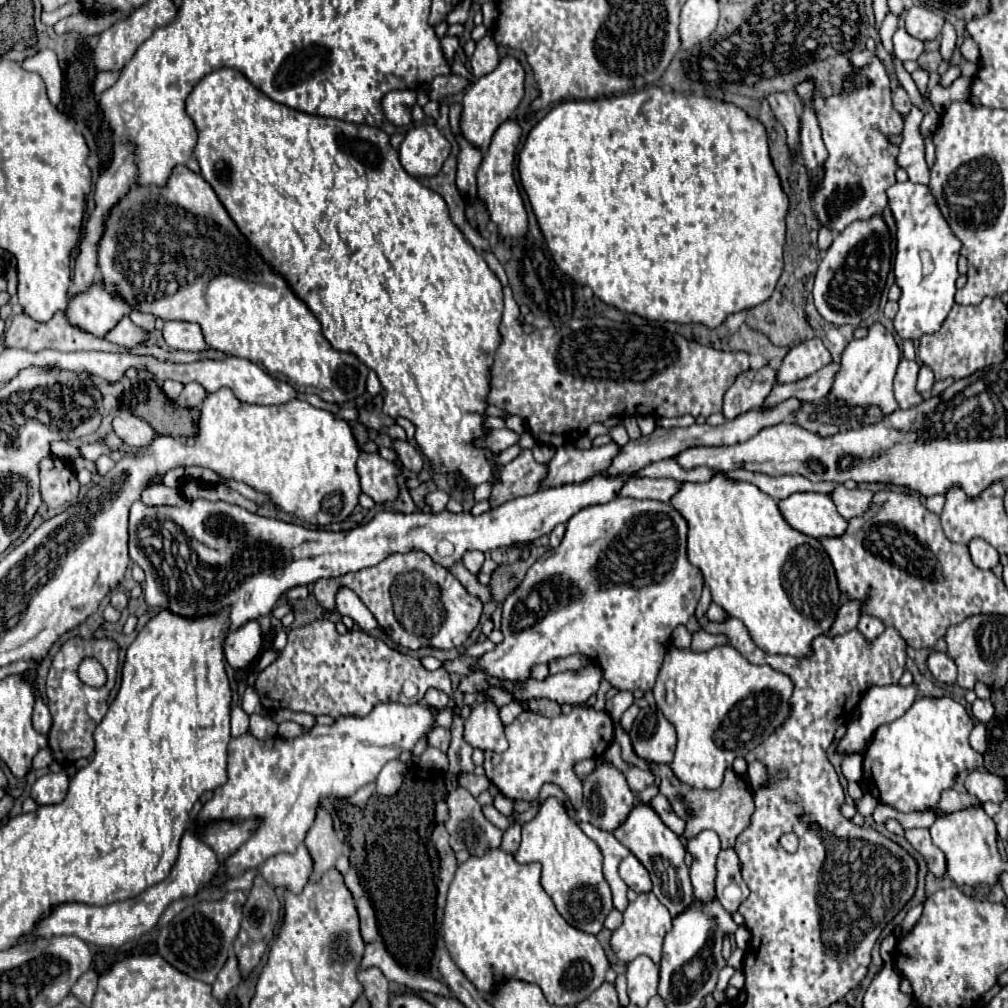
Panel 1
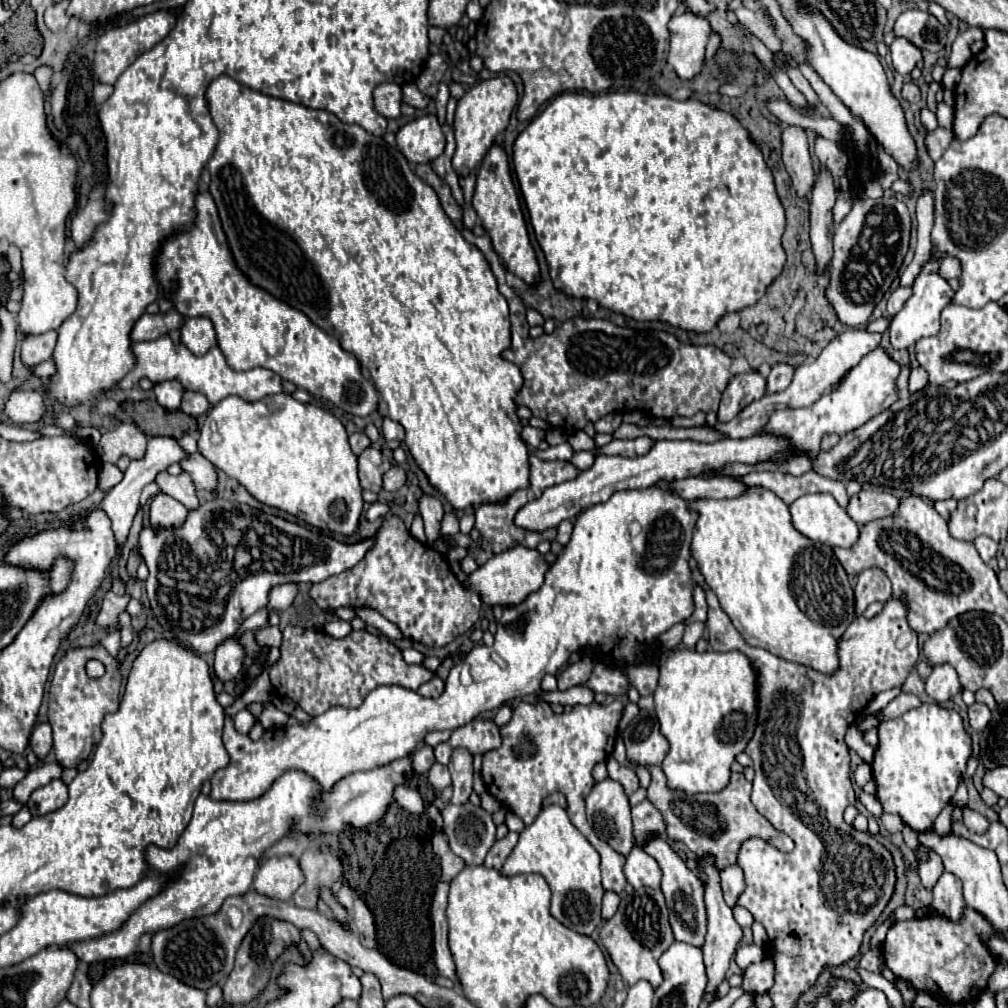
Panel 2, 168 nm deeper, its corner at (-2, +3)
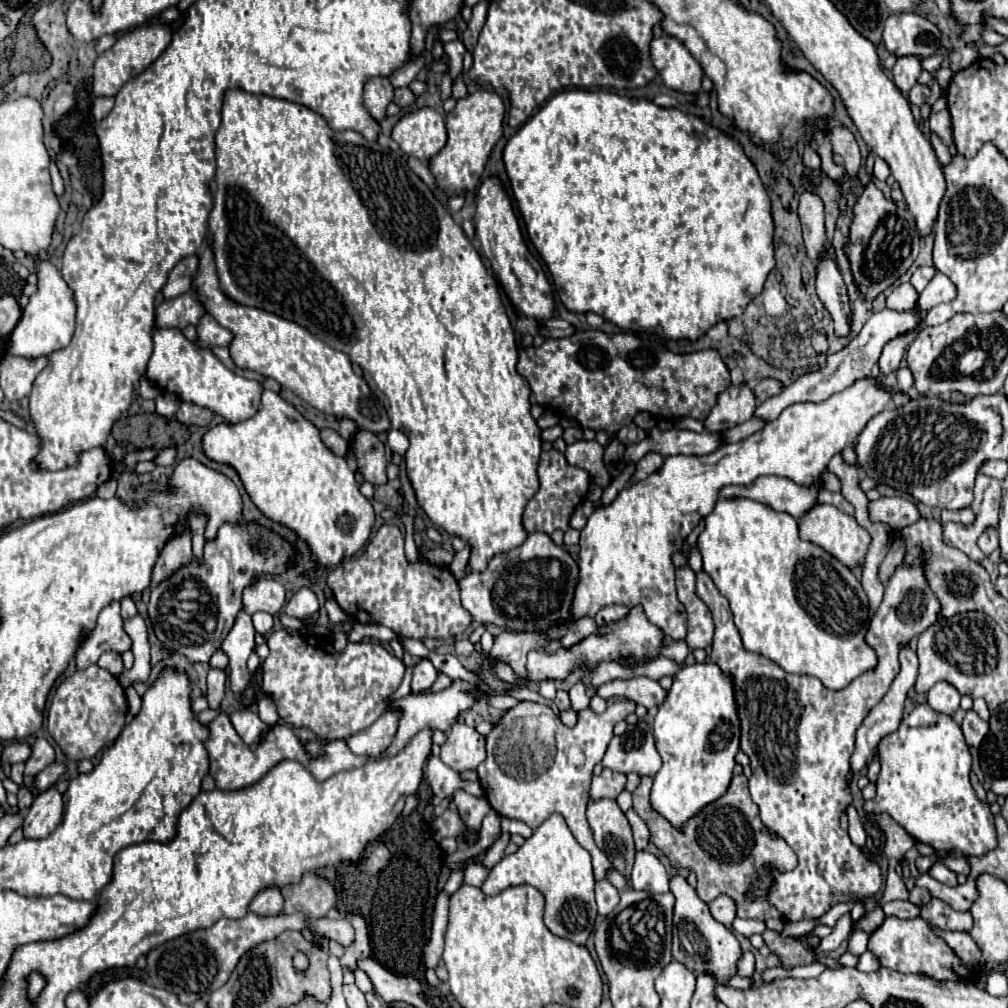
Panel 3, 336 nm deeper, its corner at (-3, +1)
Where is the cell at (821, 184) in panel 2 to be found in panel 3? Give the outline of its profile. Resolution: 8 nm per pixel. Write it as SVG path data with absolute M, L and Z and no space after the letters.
M823 254L817 260L817 296L831 312L835 322L835 334L845 336L849 332L849 300L843 278L835 266L835 260L829 254Z

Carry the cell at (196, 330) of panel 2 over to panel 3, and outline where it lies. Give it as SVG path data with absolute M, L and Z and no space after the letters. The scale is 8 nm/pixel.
M205 314L197 324L197 338L195 344L199 348L213 348L213 346L229 346L231 332L223 328L211 314Z

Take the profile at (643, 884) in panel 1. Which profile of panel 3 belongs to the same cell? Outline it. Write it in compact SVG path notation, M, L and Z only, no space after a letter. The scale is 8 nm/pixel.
M649 852L635 854L635 866L629 882L635 890L647 890L655 894L669 890L669 874L665 866L659 862L657 856Z

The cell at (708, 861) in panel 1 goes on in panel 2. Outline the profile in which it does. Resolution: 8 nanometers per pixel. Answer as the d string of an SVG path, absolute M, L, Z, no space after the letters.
M704 858L700 862L704 866L704 872L708 876L706 880L706 910L708 910L708 934L706 934L706 944L702 946L702 954L704 954L704 966L706 966L706 976L708 976L708 984L706 984L706 994L716 996L718 984L724 980L730 960L734 958L734 952L738 948L738 942L742 940L742 928L738 926L738 922L732 916L732 908L726 906L724 898L722 898L722 890L720 890L720 874L718 870L712 866L712 858Z

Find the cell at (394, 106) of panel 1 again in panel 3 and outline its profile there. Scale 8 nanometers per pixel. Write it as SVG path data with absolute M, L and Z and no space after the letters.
M371 78L365 84L365 108L375 120L383 120L387 106L393 102L393 86L389 78Z

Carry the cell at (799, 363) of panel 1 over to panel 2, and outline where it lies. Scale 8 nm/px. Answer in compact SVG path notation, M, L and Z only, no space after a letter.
M776 364L770 370L770 376L766 378L766 392L774 394L786 390L788 384L792 382L792 376L794 376L794 368L790 364Z

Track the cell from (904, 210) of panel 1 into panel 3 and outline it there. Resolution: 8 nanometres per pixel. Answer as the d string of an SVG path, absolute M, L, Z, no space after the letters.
M919 324L917 330L907 332L907 334L901 334L901 336L897 336L897 338L893 338L893 340L889 340L889 342L885 344L883 354L881 354L881 358L879 358L881 374L887 374L887 372L897 370L897 366L899 366L899 362L901 362L905 350L907 350L907 344L911 344L911 342L917 338L917 334L919 334L921 328L923 328L923 324Z

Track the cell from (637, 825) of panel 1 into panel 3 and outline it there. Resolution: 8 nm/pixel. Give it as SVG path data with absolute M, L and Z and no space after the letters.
M679 874L671 878L671 892L675 896L675 910L673 910L673 958L681 964L687 964L695 974L711 972L719 976L719 984L723 984L729 976L737 972L737 960L741 956L739 942L735 936L719 924L711 912L709 904L697 896L697 890L687 884L685 878Z

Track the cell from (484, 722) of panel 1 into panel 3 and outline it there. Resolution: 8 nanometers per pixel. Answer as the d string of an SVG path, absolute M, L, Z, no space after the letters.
M463 722L451 728L447 742L441 746L441 760L455 772L477 768L485 760L485 756L485 736Z

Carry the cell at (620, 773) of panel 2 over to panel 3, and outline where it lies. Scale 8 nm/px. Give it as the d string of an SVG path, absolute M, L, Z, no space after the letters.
M603 770L601 776L593 778L591 784L591 800L599 798L617 798L627 784L627 776L623 772L613 772L613 770Z

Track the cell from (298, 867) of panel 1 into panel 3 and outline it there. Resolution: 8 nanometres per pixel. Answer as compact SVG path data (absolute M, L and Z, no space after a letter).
M269 886L265 890L261 890L249 904L249 910L255 914L279 914L283 912L283 894L277 886Z

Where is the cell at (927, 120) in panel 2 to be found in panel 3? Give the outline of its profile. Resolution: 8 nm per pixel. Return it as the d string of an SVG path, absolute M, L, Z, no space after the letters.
M931 132L931 144L933 144L933 148L935 148L935 154L937 154L939 162L941 162L941 164L947 164L947 160L951 158L951 154L949 154L945 142L943 142L935 132Z

